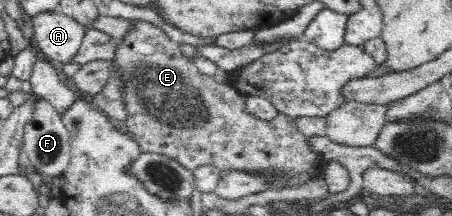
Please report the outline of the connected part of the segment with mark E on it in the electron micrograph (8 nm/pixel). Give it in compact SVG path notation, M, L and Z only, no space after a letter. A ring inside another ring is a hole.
M137 20L137 24L124 36L124 39L118 41L118 45L115 51L115 65L119 67L119 75L123 81L123 100L125 103L125 109L128 111L128 117L126 119L126 127L128 127L128 134L135 138L140 146L140 149L144 153L158 154L169 157L170 160L176 160L180 162L180 165L193 172L196 168L203 165L215 165L222 171L244 171L252 172L252 174L262 174L266 178L272 178L270 187L272 189L287 189L292 187L300 187L305 183L309 183L320 177L321 167L326 165L327 160L323 159L317 151L311 147L309 143L310 136L304 135L293 123L293 121L286 115L280 112L280 115L274 119L274 121L265 121L254 118L254 116L248 114L245 106L246 96L234 89L232 85L224 82L216 82L212 77L205 74L200 74L200 71L196 70L196 62L190 60L188 56L182 56L180 53L180 45L173 42L164 30L156 27L152 23L141 22Z

